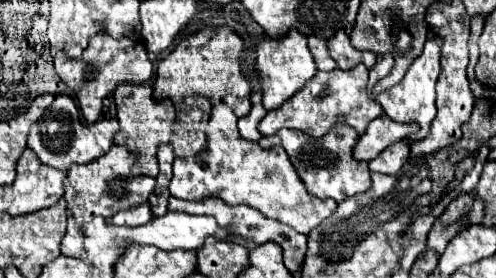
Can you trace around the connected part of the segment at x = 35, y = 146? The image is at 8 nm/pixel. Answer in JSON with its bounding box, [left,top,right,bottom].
[27,95,119,171]

